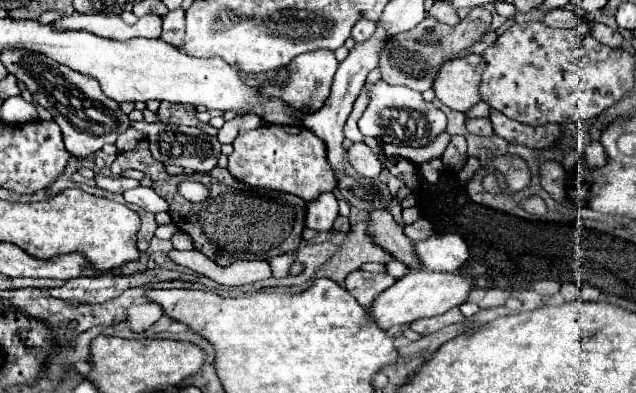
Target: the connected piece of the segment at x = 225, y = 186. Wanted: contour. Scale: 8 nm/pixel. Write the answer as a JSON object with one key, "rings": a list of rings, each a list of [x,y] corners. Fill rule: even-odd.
{"rings":[[[141,141],[129,153],[119,153],[115,163],[111,165],[115,175],[121,175],[121,171],[133,169],[133,167],[143,171],[153,181],[153,189],[163,199],[169,201],[173,223],[181,231],[187,231],[193,237],[195,249],[199,249],[203,255],[207,255],[211,261],[223,267],[239,259],[269,259],[275,255],[291,253],[301,243],[301,233],[305,229],[307,203],[297,195],[271,193],[265,189],[255,189],[255,191],[243,189],[243,183],[237,181],[227,169],[219,169],[219,175],[193,173],[193,175],[171,177],[165,173],[165,167],[151,157],[147,141]],[[185,179],[195,179],[209,185],[211,197],[205,203],[189,203],[187,199],[183,199],[177,193],[177,183]]]}

